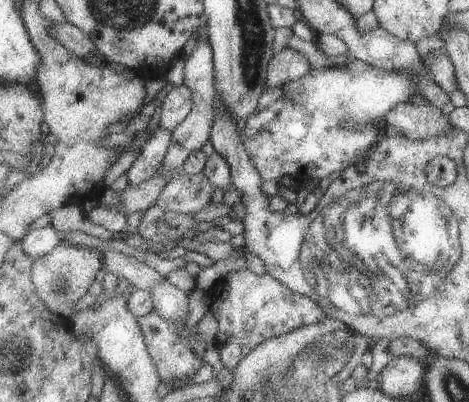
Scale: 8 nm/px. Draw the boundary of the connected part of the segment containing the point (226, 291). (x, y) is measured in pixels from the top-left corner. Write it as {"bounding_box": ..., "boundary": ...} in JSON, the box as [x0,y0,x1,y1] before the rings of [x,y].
{"bounding_box":[204,268,327,370],"boundary":[[[243,268],[229,271],[225,276],[218,279],[207,291],[207,298],[204,301],[208,308],[206,314],[219,321],[219,334],[215,343],[220,350],[221,361],[225,367],[231,370],[237,368],[239,363],[251,354],[251,351],[265,343],[266,340],[274,339],[327,317],[326,309],[310,296],[296,293],[285,283],[267,272],[259,275]]]}

